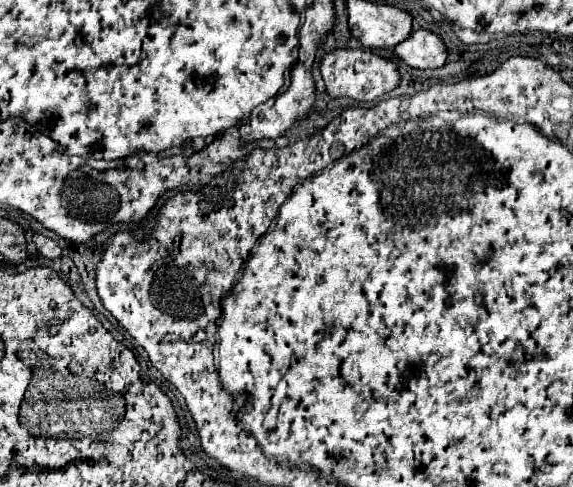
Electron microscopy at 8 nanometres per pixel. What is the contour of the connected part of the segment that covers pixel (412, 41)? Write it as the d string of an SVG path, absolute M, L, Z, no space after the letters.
M413 29L413 33L409 33L409 37L401 41L401 45L395 45L391 51L397 59L415 69L437 69L447 59L443 41L427 29Z

